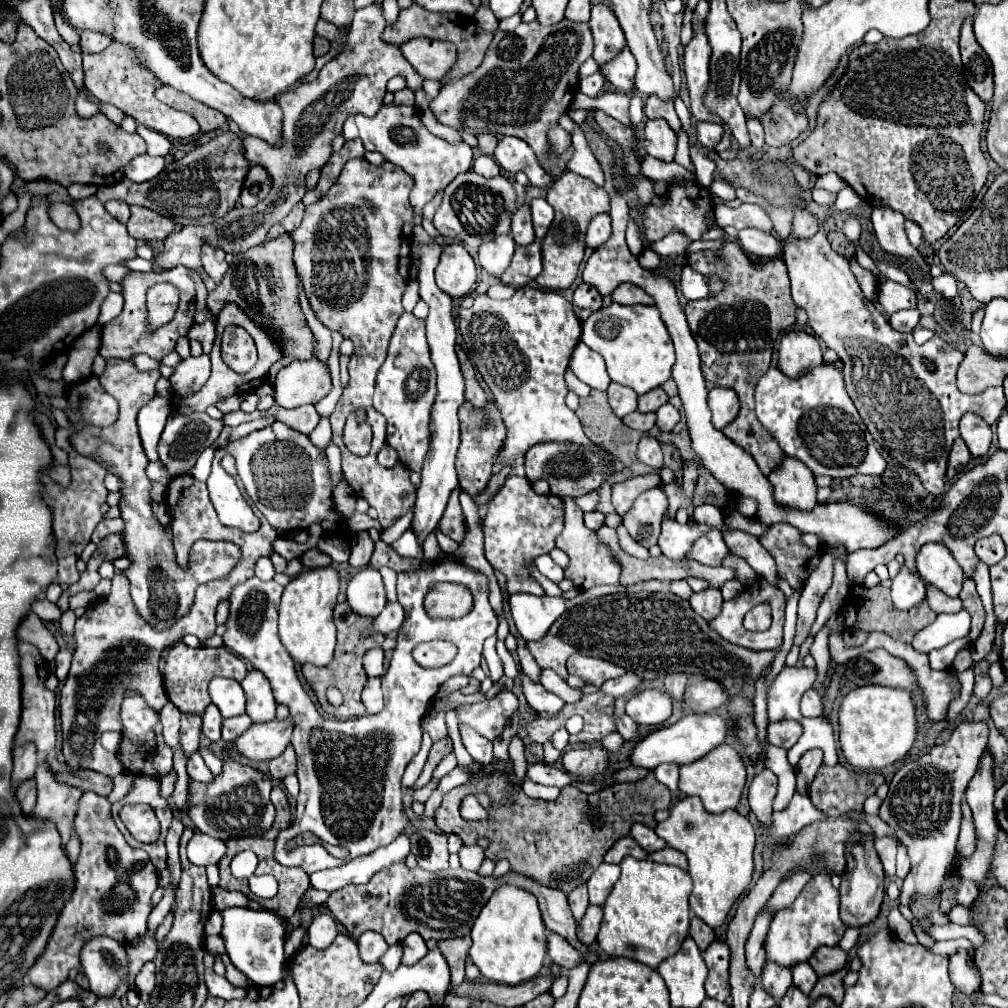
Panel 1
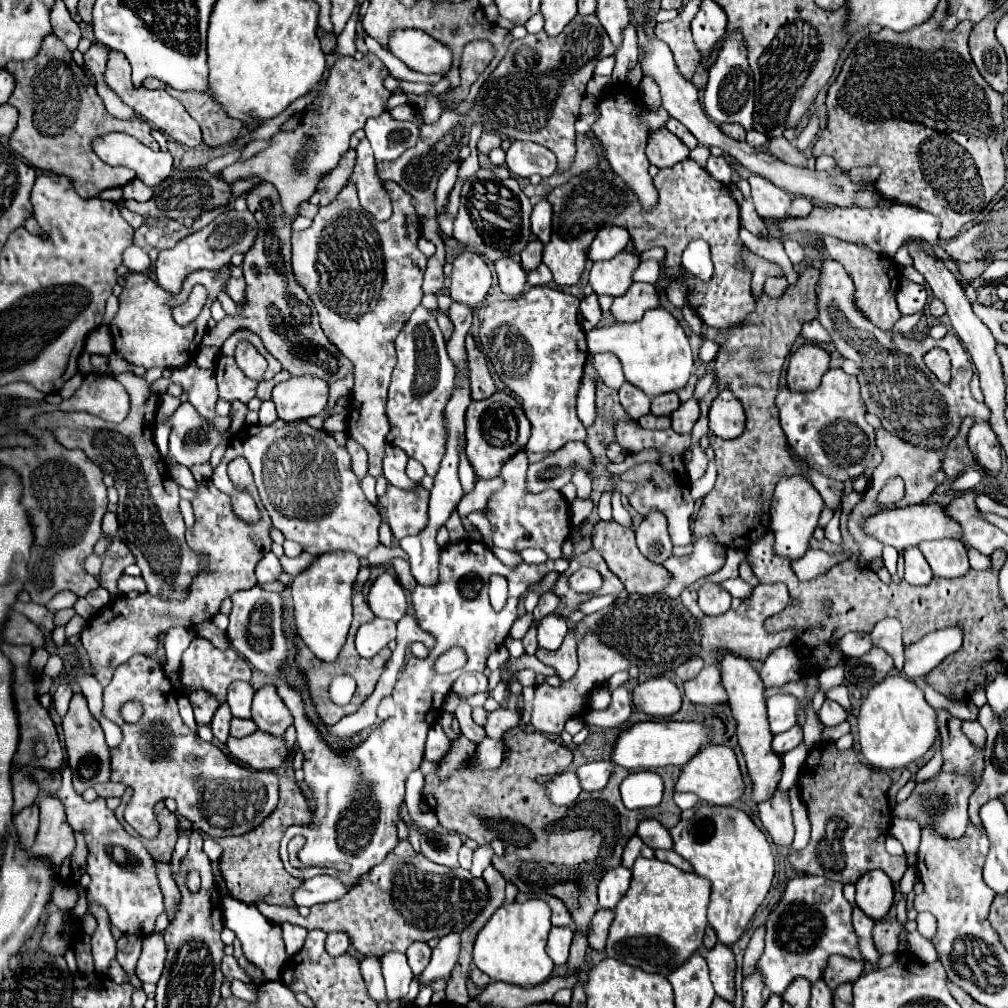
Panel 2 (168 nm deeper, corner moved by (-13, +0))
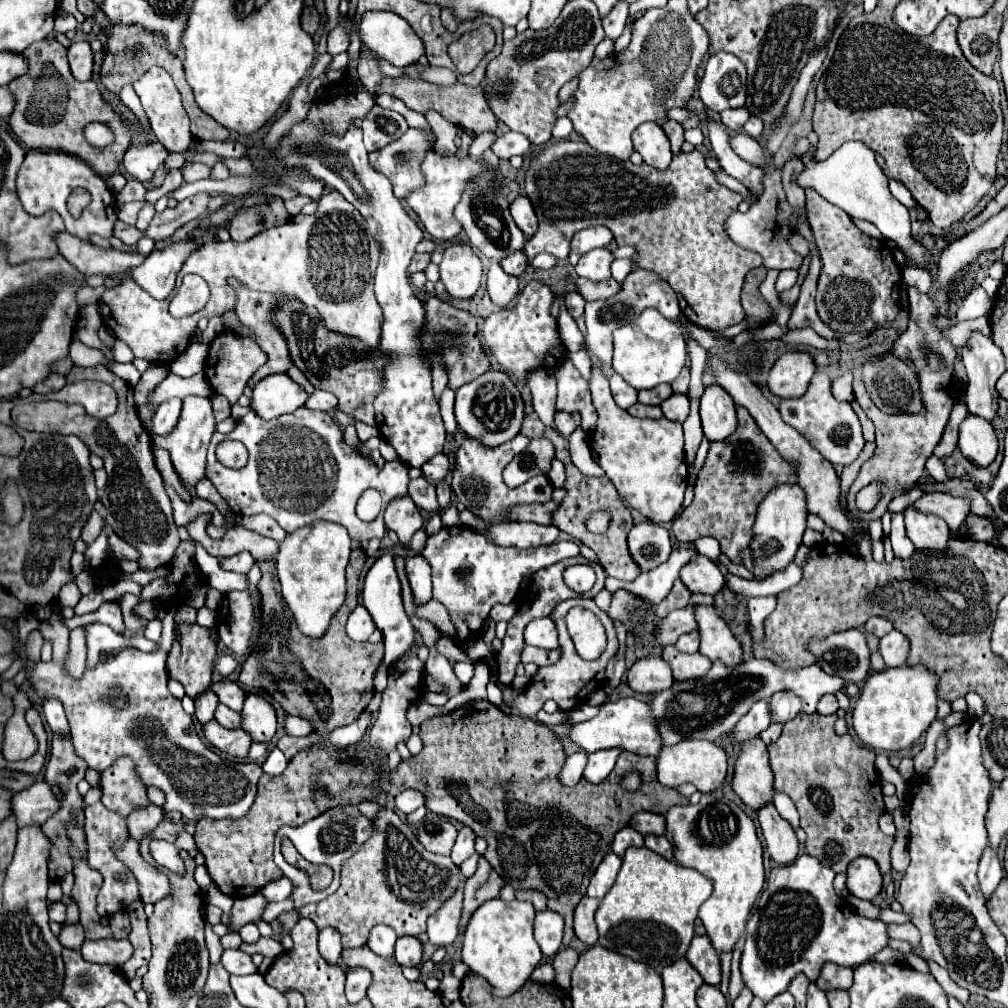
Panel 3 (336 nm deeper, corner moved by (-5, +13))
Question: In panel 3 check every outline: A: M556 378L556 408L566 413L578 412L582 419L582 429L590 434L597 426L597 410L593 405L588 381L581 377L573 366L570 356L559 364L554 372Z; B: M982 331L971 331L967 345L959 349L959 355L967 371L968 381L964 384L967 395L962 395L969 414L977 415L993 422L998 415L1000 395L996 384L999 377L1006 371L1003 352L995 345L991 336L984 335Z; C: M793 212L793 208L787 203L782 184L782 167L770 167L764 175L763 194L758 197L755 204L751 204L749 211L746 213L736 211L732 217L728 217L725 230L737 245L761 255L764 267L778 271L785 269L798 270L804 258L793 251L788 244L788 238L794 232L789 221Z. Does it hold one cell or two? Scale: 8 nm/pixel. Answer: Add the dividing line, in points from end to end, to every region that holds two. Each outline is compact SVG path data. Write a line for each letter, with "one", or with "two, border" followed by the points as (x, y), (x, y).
A: one
B: one
C: one

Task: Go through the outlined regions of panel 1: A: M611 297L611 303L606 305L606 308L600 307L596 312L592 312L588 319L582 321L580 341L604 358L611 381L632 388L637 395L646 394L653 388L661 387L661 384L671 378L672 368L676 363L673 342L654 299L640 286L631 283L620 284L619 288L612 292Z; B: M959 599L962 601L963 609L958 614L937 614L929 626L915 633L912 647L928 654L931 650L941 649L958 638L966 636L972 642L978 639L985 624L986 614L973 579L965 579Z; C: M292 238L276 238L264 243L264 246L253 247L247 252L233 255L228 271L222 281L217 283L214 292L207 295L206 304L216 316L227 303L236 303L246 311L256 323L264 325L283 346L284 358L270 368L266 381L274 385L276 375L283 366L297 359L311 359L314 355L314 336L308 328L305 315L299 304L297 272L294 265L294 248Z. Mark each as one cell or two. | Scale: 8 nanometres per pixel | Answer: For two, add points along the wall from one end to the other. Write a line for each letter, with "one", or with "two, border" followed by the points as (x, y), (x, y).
A: two, border (611, 301), (623, 304), (644, 303), (654, 305)
B: two, border (962, 609), (966, 610), (970, 616), (969, 636)
C: one

